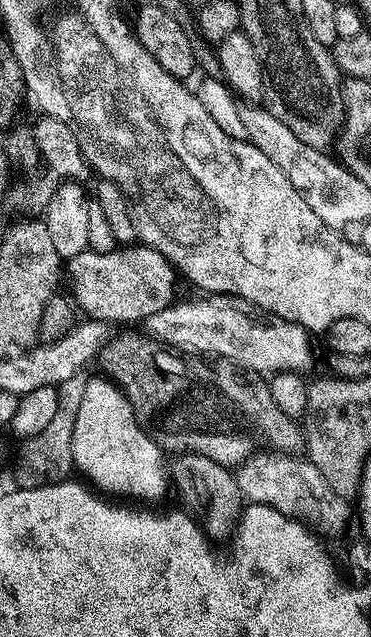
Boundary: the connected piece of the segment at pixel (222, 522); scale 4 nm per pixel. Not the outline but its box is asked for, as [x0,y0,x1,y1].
[171,454,245,543]

